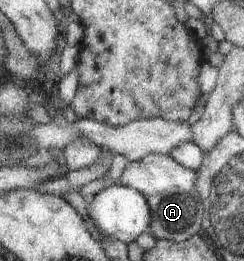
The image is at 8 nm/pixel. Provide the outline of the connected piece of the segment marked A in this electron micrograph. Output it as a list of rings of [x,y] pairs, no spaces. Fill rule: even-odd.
[[[149,154],[139,161],[129,162],[119,179],[119,184],[135,188],[148,201],[152,220],[149,234],[156,239],[182,242],[202,229],[204,208],[196,188],[195,170],[180,166],[170,155]]]

